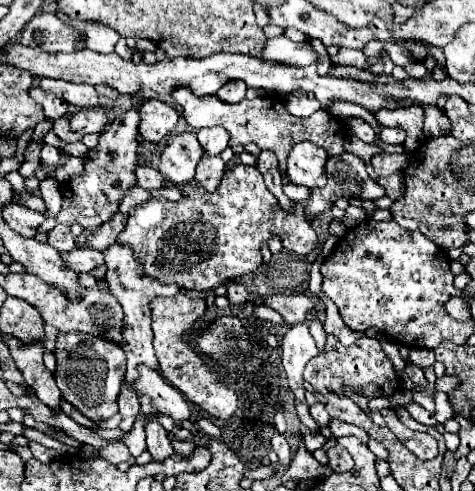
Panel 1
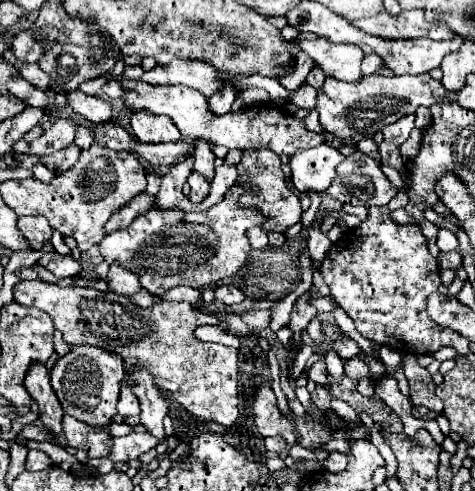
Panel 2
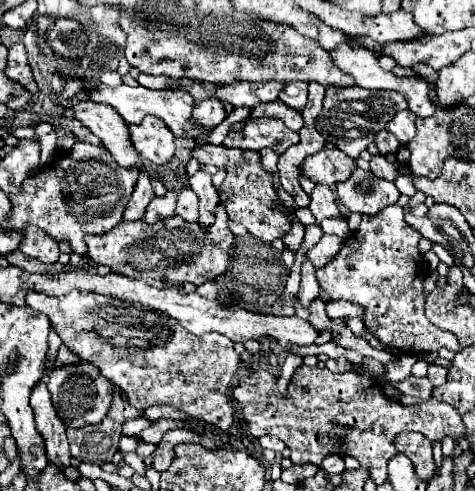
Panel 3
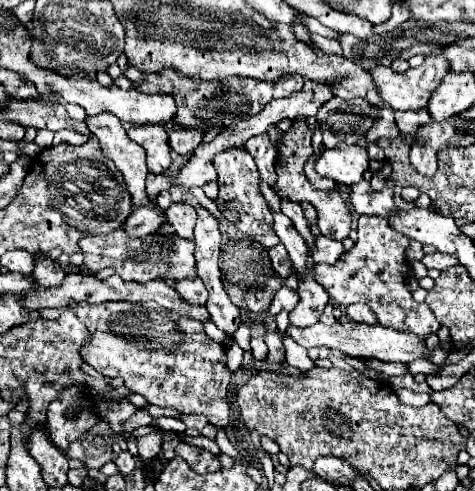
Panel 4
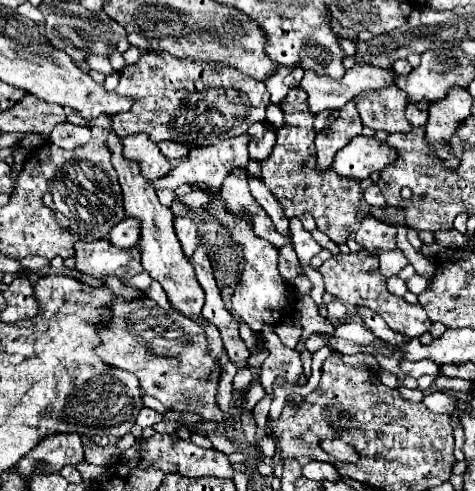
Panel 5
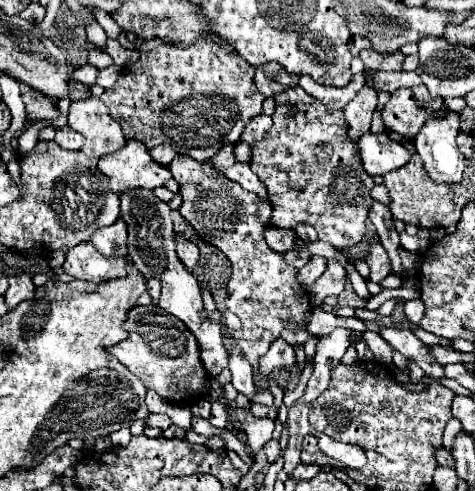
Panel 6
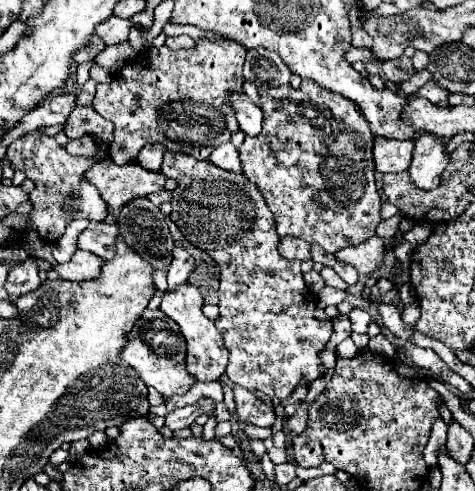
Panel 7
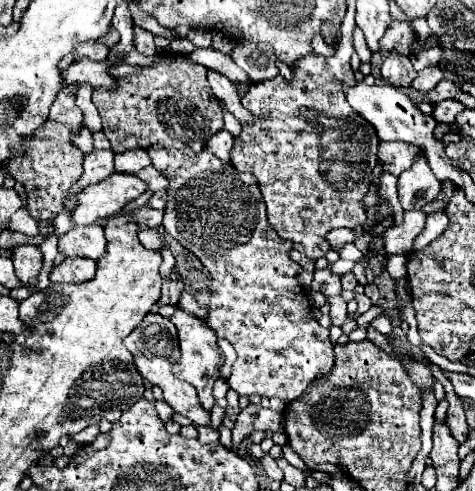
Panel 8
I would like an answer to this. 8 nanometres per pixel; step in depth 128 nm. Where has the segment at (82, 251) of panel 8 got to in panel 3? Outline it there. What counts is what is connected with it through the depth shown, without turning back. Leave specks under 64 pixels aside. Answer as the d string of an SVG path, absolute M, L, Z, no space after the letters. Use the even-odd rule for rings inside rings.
M168 190L166 196L162 196L162 198L156 196L152 200L152 204L146 208L144 220L148 220L148 224L154 224L166 216L172 216L176 210L176 202L178 202L178 194L174 190Z

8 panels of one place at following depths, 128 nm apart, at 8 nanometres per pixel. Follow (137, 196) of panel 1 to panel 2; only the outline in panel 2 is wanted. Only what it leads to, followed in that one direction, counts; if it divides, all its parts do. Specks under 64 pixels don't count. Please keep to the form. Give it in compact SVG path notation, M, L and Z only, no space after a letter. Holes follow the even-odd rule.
M222 164L216 168L216 176L212 180L212 190L210 194L202 200L202 202L191 202L190 199L184 197L179 204L176 206L176 209L183 211L195 211L202 212L202 210L208 210L212 204L218 204L226 190L234 184L234 178L238 176L238 166L232 166L232 164Z

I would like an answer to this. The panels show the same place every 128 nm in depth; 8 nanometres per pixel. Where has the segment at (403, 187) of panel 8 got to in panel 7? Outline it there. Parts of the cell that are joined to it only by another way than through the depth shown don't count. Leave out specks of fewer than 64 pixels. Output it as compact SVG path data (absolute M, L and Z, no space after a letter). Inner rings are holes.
M422 132L414 142L414 156L410 164L410 176L418 184L418 188L432 190L442 182L442 174L450 164L450 156L446 152L450 138L442 138L430 132Z

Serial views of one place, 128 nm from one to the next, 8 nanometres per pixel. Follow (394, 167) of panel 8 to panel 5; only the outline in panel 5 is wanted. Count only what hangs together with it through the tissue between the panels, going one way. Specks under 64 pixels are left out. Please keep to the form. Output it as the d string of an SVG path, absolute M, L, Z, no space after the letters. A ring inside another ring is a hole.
M372 136L352 138L334 156L332 170L348 180L364 180L396 160L396 150Z

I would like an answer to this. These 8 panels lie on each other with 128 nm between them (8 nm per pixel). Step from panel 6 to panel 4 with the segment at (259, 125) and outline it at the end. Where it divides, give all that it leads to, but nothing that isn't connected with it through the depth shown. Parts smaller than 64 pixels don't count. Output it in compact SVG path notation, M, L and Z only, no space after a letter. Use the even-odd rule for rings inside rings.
M260 134L260 136L254 136L246 142L246 148L248 152L252 154L256 166L258 166L258 172L262 176L262 180L270 186L270 188L276 188L276 148L270 144L268 136L266 134Z

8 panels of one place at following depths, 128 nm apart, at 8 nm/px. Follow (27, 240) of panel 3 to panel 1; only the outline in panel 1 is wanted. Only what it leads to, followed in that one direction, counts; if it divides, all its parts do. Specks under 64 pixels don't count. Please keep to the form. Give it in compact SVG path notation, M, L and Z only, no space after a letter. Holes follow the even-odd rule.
M8 202L2 208L2 218L14 232L18 232L20 236L26 236L26 238L34 238L36 228L44 222L44 216L38 210L30 210L16 202L14 204Z

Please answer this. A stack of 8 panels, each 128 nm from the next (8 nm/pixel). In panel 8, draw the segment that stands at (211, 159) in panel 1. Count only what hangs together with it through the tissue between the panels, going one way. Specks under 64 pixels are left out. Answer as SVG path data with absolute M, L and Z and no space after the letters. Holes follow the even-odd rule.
M178 278L178 280L166 280L164 286L162 286L162 296L158 300L158 304L176 304L180 300L180 294L184 290L184 280Z

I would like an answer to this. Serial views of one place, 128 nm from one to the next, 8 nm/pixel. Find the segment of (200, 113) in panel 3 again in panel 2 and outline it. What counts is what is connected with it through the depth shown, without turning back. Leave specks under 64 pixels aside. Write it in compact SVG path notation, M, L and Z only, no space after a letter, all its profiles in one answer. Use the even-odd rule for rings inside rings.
M226 86L222 92L218 92L216 96L210 96L210 98L208 98L208 106L210 106L212 112L216 112L216 114L230 112L236 96L238 96L238 90L232 88L232 86Z

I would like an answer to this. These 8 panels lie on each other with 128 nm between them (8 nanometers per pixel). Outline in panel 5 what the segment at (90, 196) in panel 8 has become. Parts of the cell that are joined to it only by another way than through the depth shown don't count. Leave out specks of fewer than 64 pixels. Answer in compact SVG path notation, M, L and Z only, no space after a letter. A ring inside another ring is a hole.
M130 134L122 138L124 156L140 162L142 176L148 180L156 180L170 172L170 162L160 152L158 144L152 142L146 134Z

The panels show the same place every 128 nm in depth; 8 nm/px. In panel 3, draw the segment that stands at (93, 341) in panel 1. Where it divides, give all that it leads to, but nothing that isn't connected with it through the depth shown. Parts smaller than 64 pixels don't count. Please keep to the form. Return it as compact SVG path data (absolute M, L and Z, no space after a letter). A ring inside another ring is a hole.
M90 362L70 364L70 366L58 366L48 376L48 390L52 396L52 404L58 412L58 416L64 420L66 426L82 428L90 424L100 424L100 420L108 414L114 398L114 384L100 374L100 370Z

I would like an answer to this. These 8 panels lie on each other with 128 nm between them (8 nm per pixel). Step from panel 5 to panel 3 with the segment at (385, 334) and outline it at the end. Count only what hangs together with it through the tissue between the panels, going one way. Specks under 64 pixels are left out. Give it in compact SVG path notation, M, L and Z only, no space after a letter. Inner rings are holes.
M328 300L326 302L326 314L332 320L344 320L348 316L358 316L360 318L360 308L358 304L344 302L344 300Z

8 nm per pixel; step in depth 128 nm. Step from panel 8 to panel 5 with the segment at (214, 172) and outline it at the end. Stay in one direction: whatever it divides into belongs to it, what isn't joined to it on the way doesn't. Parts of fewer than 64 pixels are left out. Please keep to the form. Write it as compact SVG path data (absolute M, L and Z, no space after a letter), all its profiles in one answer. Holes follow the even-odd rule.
M212 192L212 198L214 200L204 208L230 230L232 238L242 246L242 256L244 256L242 278L232 294L232 308L254 332L260 332L264 324L278 324L282 320L282 314L288 312L288 304L286 304L288 284L280 278L278 268L276 268L278 250L272 244L268 244L266 240L260 240L258 236L254 236L254 232L250 230L250 224L246 220L238 218L236 214L226 212L224 200L220 200L220 196L216 196L216 192Z

